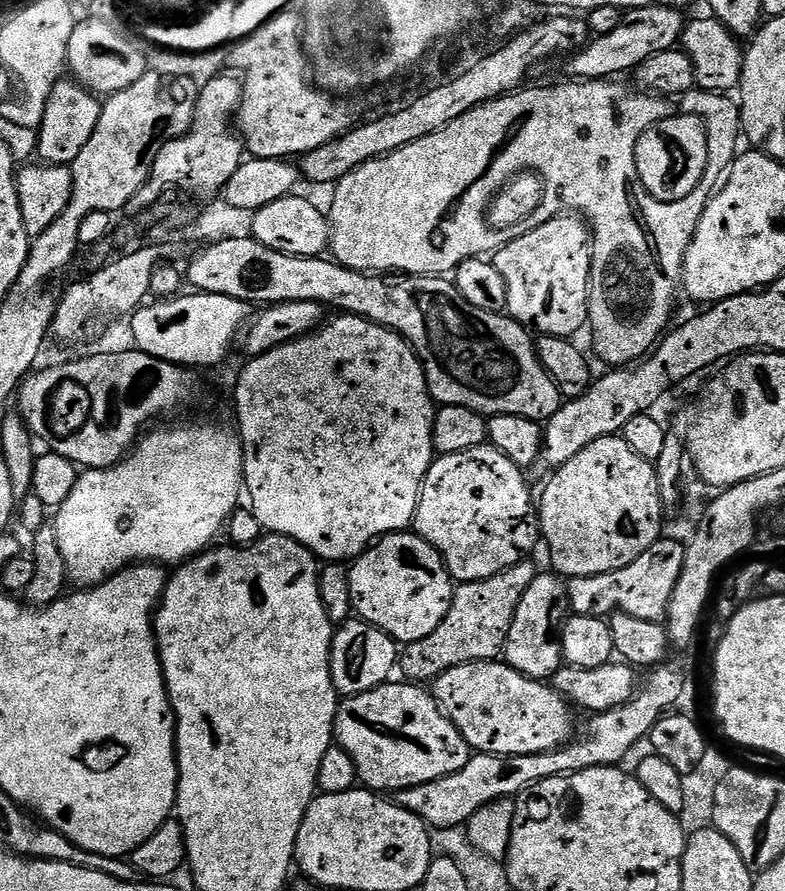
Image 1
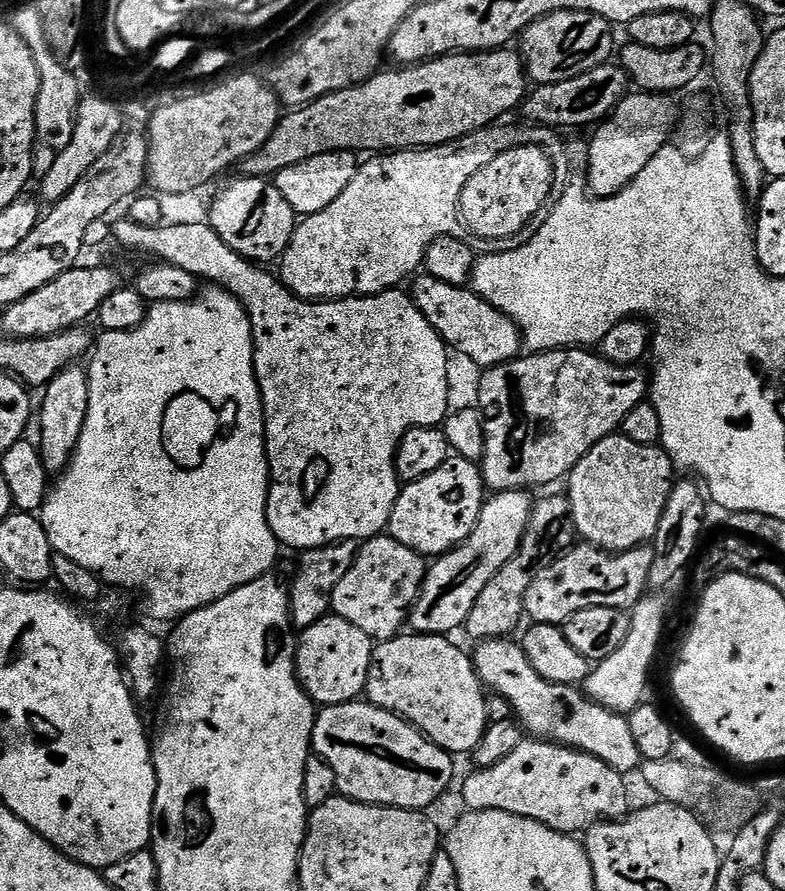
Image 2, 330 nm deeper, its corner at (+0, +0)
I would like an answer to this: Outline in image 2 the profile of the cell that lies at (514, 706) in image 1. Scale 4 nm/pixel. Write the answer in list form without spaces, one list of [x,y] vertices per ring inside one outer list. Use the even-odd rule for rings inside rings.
[[[401,634],[377,643],[372,650],[366,700],[367,703],[377,704],[378,707],[393,712],[395,716],[401,716],[447,752],[472,754],[475,753],[478,742],[482,742],[482,734],[489,725],[486,714],[488,696],[485,685],[480,683],[480,675],[476,673],[473,657],[469,653],[467,656],[458,645],[451,644],[448,640],[451,639],[447,635]]]

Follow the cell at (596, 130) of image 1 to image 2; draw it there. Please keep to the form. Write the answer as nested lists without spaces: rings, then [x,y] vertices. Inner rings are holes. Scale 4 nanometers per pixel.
[[[497,122],[490,124],[486,128],[480,128],[477,132],[472,132],[468,136],[464,136],[460,140],[451,140],[449,144],[439,144],[433,148],[417,148],[415,150],[397,150],[391,154],[376,154],[359,165],[354,174],[354,178],[350,181],[350,186],[346,186],[346,190],[342,190],[342,194],[338,194],[338,198],[334,198],[334,202],[330,202],[330,206],[326,206],[326,210],[318,210],[318,214],[303,217],[297,223],[294,234],[290,238],[290,246],[286,246],[284,255],[278,261],[278,279],[284,287],[299,296],[301,300],[311,300],[313,302],[323,302],[325,300],[343,300],[354,296],[377,296],[380,292],[386,292],[395,289],[408,275],[411,277],[424,263],[424,255],[426,250],[439,236],[453,236],[459,240],[465,239],[466,229],[460,223],[460,195],[466,186],[466,182],[470,178],[474,178],[474,174],[478,174],[478,170],[482,170],[482,166],[494,162],[494,158],[498,158],[500,152],[505,152],[511,148],[517,148],[523,144],[530,146],[538,146],[542,150],[546,150],[546,154],[550,158],[550,162],[554,166],[554,178],[557,182],[564,182],[569,179],[568,176],[568,152],[564,149],[564,144],[559,140],[557,133],[551,128],[542,128],[539,126],[523,126],[524,128],[511,128],[508,122]]]

